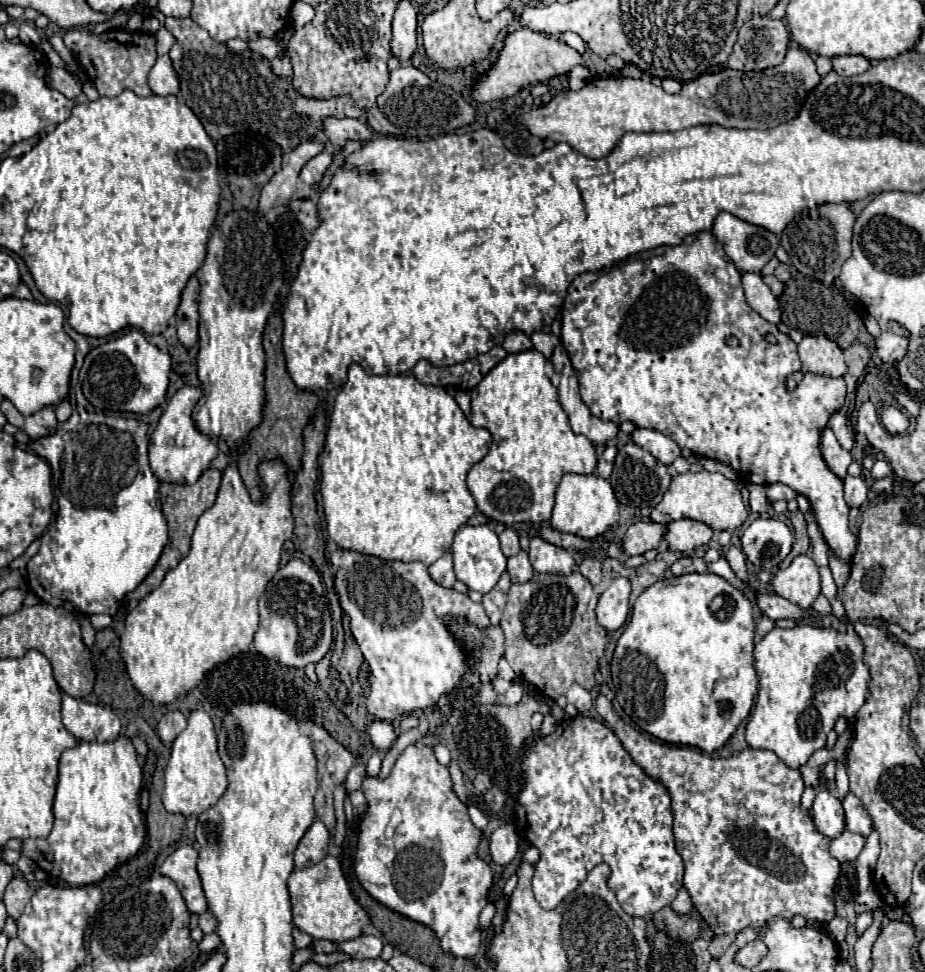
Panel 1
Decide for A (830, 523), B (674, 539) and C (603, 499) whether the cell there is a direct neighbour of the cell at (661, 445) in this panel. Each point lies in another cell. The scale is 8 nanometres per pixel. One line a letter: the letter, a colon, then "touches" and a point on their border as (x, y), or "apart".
A: touches (664, 434)
B: apart
C: apart

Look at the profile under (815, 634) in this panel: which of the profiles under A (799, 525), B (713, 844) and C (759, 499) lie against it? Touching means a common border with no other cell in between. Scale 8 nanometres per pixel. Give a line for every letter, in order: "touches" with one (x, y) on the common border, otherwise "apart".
A: apart
B: touches (777, 756)
C: apart

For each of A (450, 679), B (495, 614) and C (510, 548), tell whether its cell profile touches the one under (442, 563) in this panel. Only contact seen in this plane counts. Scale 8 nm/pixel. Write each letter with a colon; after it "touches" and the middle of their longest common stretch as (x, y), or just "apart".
A: touches (436, 581)
B: apart
C: apart

